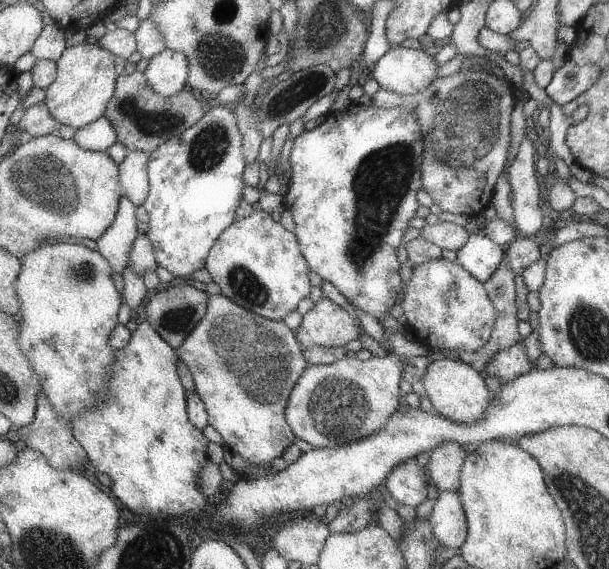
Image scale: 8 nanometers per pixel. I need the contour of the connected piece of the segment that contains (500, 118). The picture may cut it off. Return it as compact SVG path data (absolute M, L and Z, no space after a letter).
M473 66L460 69L452 77L434 79L423 91L406 96L397 95L395 92L379 88L370 96L371 106L376 108L402 107L412 111L418 117L418 123L423 133L425 144L425 158L422 161L423 189L427 192L433 204L437 204L442 211L453 214L477 216L486 214L489 197L493 185L507 159L509 147L509 113L513 109L513 95L511 87L491 75L473 71Z

